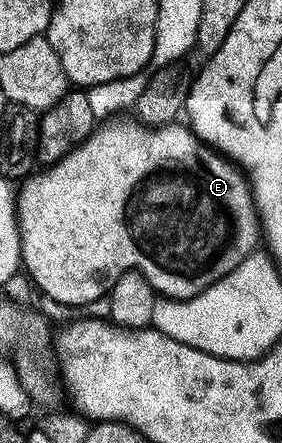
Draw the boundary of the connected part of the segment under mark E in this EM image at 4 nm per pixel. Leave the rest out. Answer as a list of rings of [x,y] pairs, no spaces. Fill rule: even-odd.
[[[116,117],[103,125],[97,126],[91,137],[80,143],[69,155],[57,163],[45,166],[23,180],[16,200],[16,219],[20,223],[20,255],[22,267],[28,278],[37,288],[40,287],[56,303],[69,303],[72,307],[80,307],[83,303],[92,303],[95,299],[104,299],[106,292],[120,275],[127,271],[140,271],[157,296],[166,299],[189,299],[202,293],[210,285],[214,285],[226,273],[238,269],[246,257],[257,250],[262,243],[260,212],[256,209],[256,200],[252,194],[249,176],[227,155],[222,155],[207,143],[200,142],[192,128],[179,122],[168,123],[165,127],[147,127],[135,117]],[[149,195],[148,219],[152,224],[144,228],[144,219],[136,215],[132,219],[132,207],[140,211],[144,207],[144,198]]]

